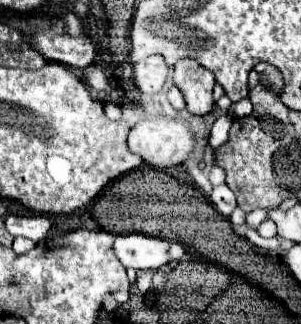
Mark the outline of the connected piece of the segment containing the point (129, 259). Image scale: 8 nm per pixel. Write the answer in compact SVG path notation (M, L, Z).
M117 234L115 254L125 268L149 270L171 262L169 242L147 234Z

